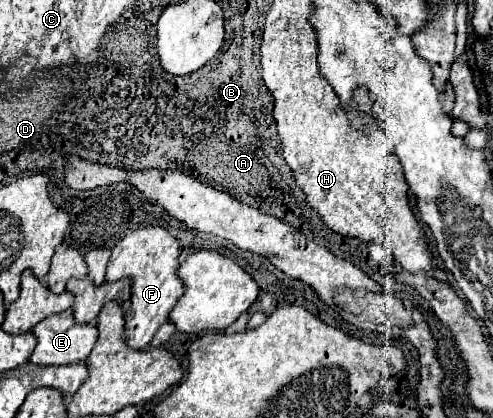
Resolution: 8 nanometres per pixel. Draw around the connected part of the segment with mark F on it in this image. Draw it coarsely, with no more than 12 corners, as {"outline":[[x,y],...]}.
{"outline":[[147,226],[119,240],[105,282],[131,278],[125,342],[145,350],[181,298],[181,244]]}

